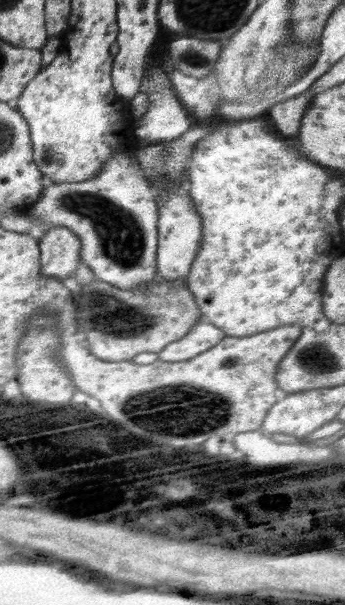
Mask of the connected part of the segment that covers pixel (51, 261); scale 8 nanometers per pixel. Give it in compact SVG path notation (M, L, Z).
M67 227L50 228L37 240L41 274L60 280L74 277L81 262L81 239Z

